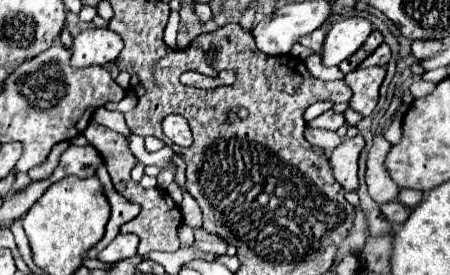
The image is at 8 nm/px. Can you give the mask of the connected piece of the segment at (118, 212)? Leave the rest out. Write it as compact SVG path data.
M104 164L98 167L97 177L101 181L103 189L105 189L105 195L107 195L107 201L109 201L110 218L103 239L87 253L89 259L97 259L97 253L101 252L107 246L108 241L112 241L118 235L121 225L127 223L127 221L131 221L139 213L139 205L129 203L125 197L121 197L115 191L115 187L113 187L113 183Z

